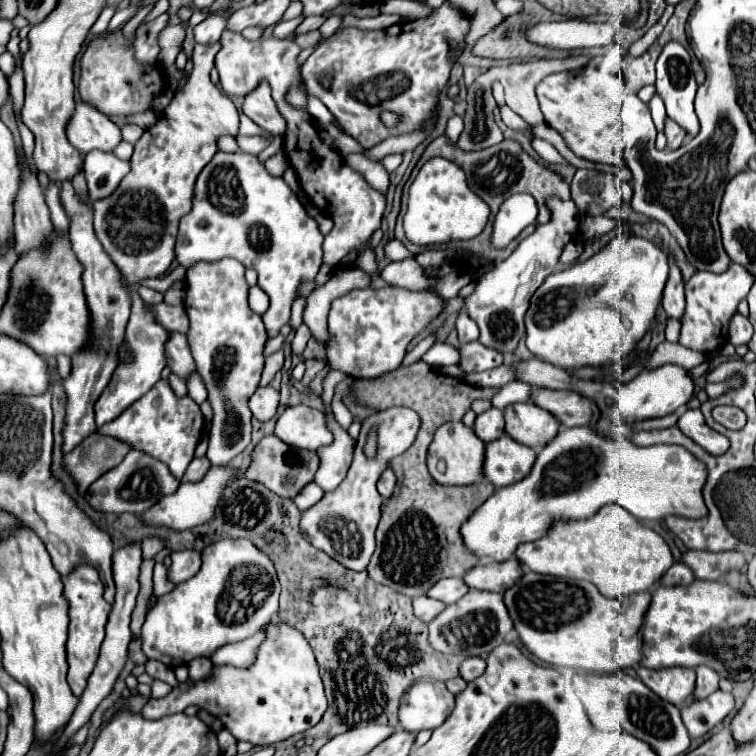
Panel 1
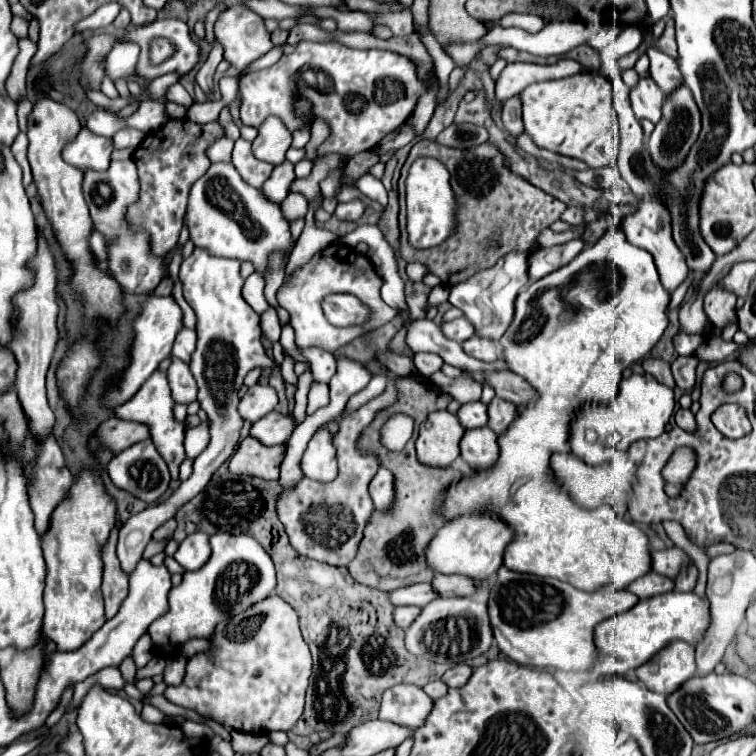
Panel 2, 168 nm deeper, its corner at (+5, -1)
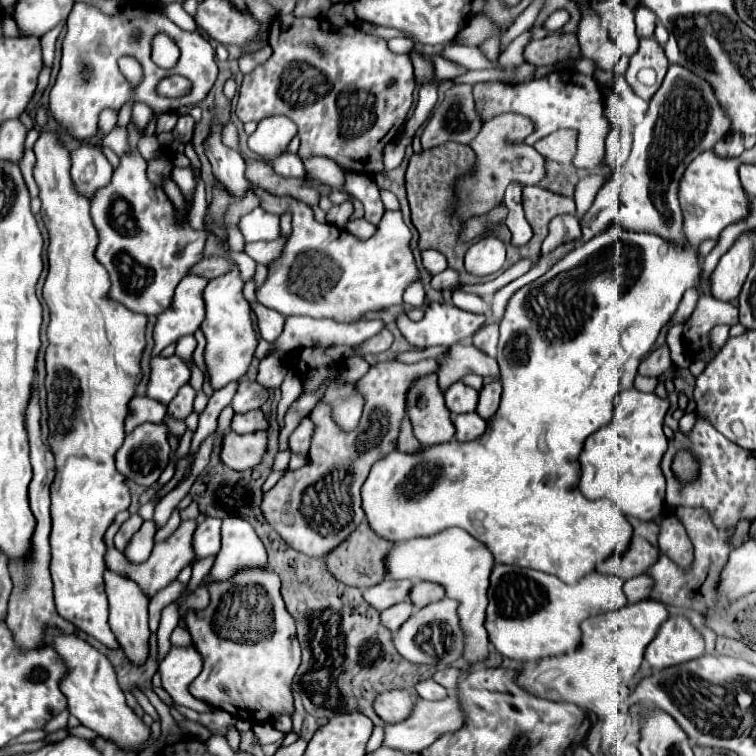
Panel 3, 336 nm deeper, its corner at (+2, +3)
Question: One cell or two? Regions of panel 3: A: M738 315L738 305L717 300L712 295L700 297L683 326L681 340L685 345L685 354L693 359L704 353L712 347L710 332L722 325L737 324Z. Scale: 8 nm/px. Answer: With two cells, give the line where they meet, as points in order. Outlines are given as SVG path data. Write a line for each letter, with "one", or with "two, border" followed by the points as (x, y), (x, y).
A: one

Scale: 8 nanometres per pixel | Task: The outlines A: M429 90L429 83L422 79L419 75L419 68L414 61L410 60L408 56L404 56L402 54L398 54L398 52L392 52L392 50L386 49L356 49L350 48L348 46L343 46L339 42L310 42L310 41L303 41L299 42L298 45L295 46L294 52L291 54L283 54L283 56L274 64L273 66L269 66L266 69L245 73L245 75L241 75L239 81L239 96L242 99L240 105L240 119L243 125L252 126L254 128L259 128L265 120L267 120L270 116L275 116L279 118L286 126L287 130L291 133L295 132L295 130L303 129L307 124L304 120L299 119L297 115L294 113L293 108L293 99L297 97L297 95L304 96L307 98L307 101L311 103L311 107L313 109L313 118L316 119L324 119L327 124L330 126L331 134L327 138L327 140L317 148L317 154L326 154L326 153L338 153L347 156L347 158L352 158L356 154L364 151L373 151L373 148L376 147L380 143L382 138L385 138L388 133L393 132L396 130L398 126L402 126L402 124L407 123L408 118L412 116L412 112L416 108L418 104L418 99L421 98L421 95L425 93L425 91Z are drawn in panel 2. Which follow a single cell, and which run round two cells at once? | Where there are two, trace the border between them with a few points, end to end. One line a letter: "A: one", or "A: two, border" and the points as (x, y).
A: one

